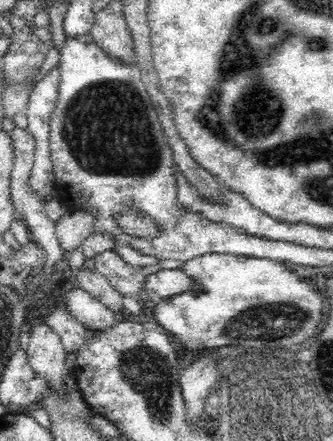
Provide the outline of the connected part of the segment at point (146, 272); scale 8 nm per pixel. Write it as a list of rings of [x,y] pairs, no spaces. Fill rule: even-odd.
[[[114,249],[96,255],[94,262],[94,267],[108,277],[110,284],[122,293],[122,296],[130,296],[136,300],[142,300],[146,296],[146,279],[162,270],[160,263],[143,267],[132,266]]]

